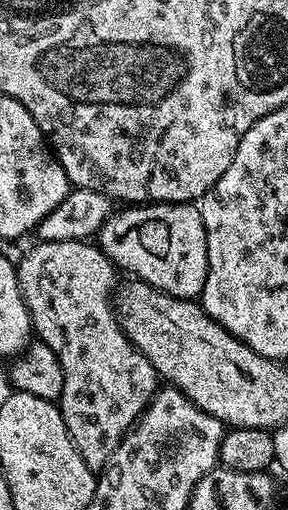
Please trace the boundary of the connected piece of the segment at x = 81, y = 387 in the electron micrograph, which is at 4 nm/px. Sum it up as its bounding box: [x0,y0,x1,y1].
[16,240,158,472]

